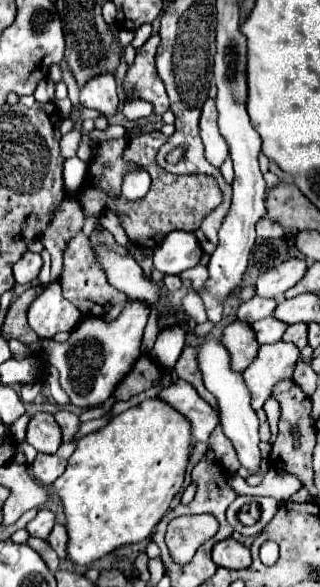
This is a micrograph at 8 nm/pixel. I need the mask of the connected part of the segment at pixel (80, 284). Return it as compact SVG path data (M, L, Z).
M78 233L78 235L74 235L68 241L68 247L64 249L63 254L63 270L62 275L60 275L60 285L62 285L64 299L74 303L74 307L82 315L98 315L100 309L106 309L106 307L116 305L116 303L124 303L126 295L122 295L120 291L114 291L114 287L108 285L106 275L102 275L100 267L94 263L94 257L90 255L88 243L90 241L88 241L88 237L84 233Z

